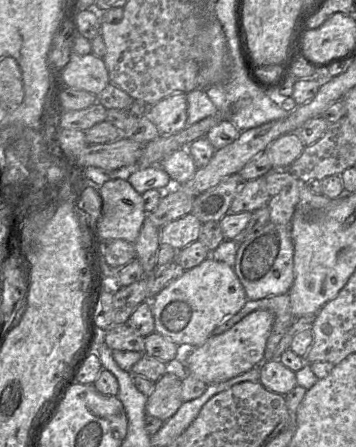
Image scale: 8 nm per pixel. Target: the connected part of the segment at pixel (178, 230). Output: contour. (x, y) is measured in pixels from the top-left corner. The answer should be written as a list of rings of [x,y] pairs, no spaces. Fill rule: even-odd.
[[[187,214],[159,228],[161,245],[170,245],[179,251],[198,240],[202,223],[193,214]]]

